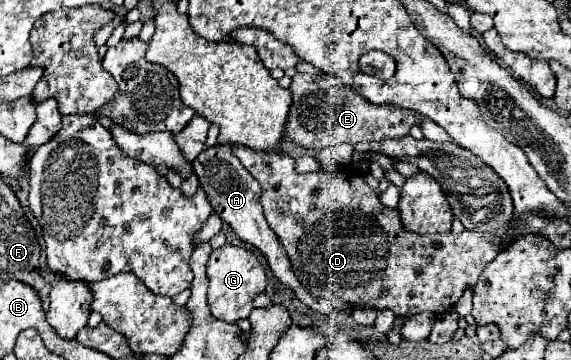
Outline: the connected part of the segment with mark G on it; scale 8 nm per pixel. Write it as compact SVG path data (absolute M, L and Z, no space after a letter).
M223 245L219 249L215 249L209 257L209 307L213 317L223 319L227 323L235 323L243 317L249 317L251 309L253 309L253 297L257 293L265 291L267 279L265 279L265 271L259 263L259 259L243 249L243 247L235 247L235 245Z

